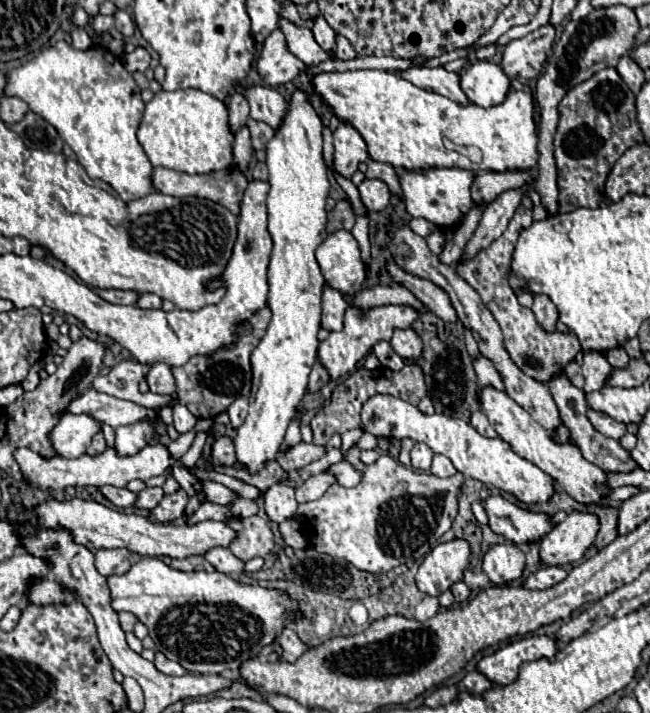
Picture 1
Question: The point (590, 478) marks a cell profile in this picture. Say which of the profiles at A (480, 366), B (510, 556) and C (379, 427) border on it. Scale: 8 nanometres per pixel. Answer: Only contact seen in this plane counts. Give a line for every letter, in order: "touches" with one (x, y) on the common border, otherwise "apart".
A: touches (493, 388)
B: apart
C: touches (528, 460)

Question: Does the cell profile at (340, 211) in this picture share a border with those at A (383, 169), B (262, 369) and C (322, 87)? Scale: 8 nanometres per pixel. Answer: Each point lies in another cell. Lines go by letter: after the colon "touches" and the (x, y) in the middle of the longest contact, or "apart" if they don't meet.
A: apart
B: touches (326, 224)
C: apart

